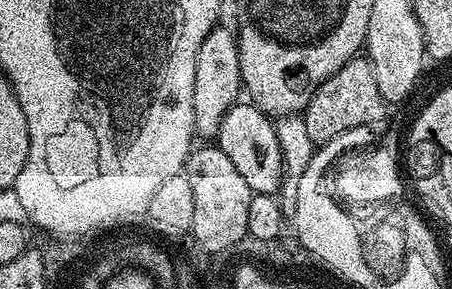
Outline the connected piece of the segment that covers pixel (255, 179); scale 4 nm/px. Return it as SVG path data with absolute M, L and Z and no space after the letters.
M236 103L225 115L217 134L217 147L225 151L225 155L229 155L233 167L237 167L237 172L244 177L245 183L249 183L252 193L278 194L279 185L283 182L283 160L272 118L258 109L254 103L243 104Z

